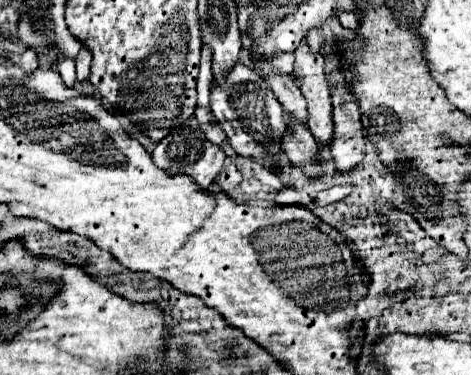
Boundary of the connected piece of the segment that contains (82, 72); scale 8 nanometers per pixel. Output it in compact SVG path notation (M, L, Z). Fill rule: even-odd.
M83 48L79 52L79 56L75 58L75 64L77 64L77 80L81 80L81 82L89 80L89 76L91 76L91 52L87 52L87 48Z

